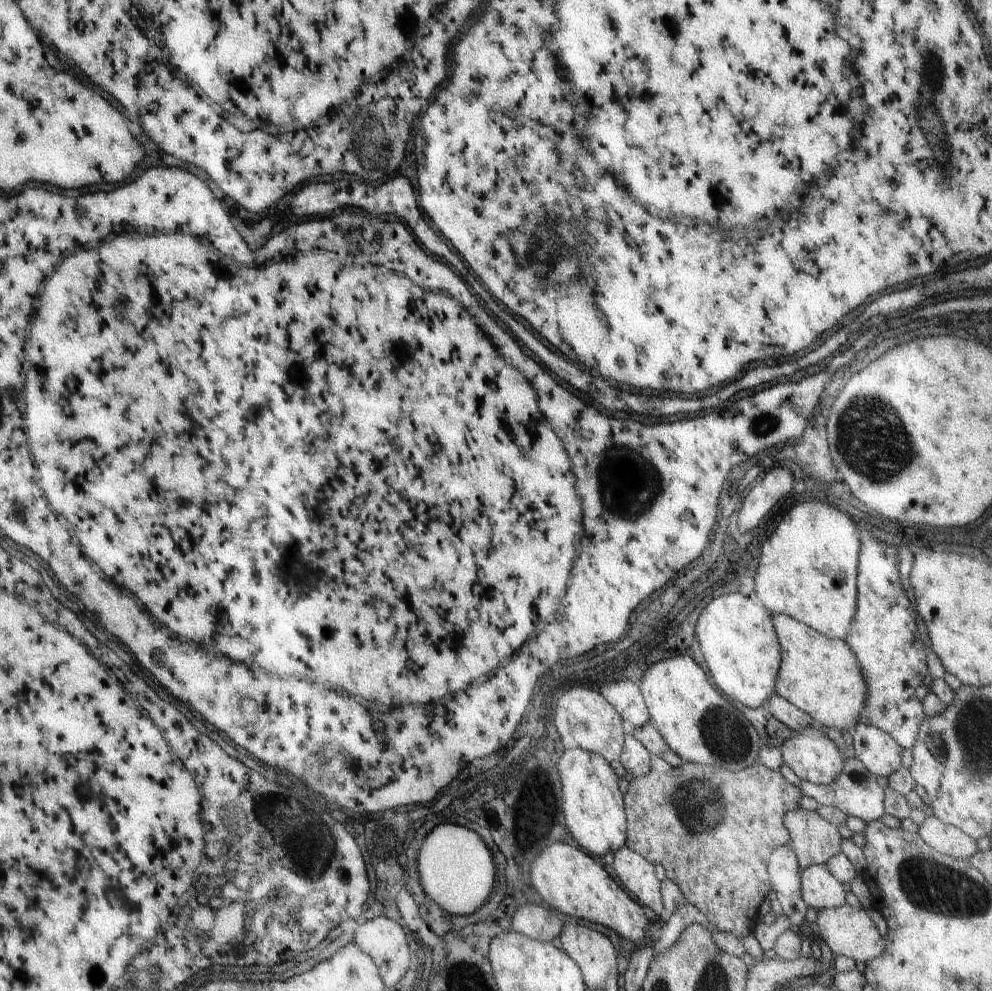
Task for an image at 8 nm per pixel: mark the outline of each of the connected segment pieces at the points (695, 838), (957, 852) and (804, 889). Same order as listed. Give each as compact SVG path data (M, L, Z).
M653 757L650 761L650 770L644 776L635 776L627 784L627 790L622 794L623 810L625 812L625 843L624 846L641 856L643 860L652 864L659 864L665 871L665 879L673 882L681 896L692 904L697 912L703 915L708 921L708 926L713 926L715 930L719 930L720 935L731 934L737 940L743 940L747 934L751 934L753 926L757 924L758 912L761 902L766 898L769 890L772 890L766 874L766 864L769 859L769 854L788 843L788 833L785 826L783 826L783 816L785 812L798 808L798 803L802 795L797 786L789 784L778 771L771 771L765 766L759 764L751 764L749 767L743 768L739 771L727 771L715 766L707 764L693 764L691 762L684 762L677 768L672 768L666 764L661 758Z
M931 816L918 825L917 835L934 852L953 859L969 859L976 852L976 842L953 826L945 824Z
M809 864L800 870L801 899L815 911L844 905L841 884L827 871L826 864Z

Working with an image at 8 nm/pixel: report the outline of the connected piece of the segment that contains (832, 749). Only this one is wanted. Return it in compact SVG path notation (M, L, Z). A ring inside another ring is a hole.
M814 725L787 736L778 750L782 762L787 764L791 772L812 784L830 784L842 770L844 759L833 739L820 733Z

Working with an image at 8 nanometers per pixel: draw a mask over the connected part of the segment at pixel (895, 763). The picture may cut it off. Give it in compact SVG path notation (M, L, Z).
M859 723L849 733L854 739L854 758L869 774L887 777L901 767L902 750L885 732Z

